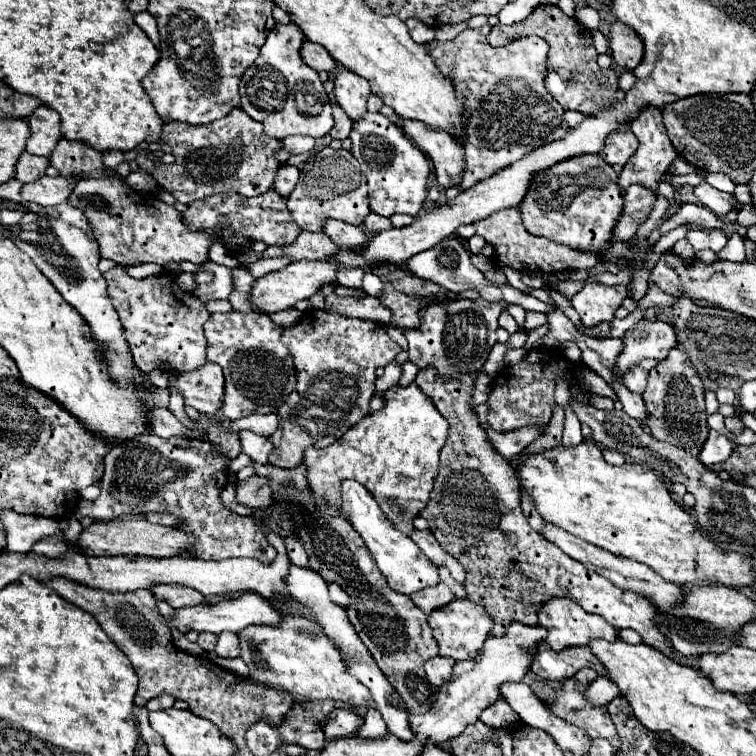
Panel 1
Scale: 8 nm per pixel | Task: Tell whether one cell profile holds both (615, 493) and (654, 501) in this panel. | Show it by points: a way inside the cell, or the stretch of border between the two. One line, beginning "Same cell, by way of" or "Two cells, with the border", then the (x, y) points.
Same cell, by way of (636, 504)

